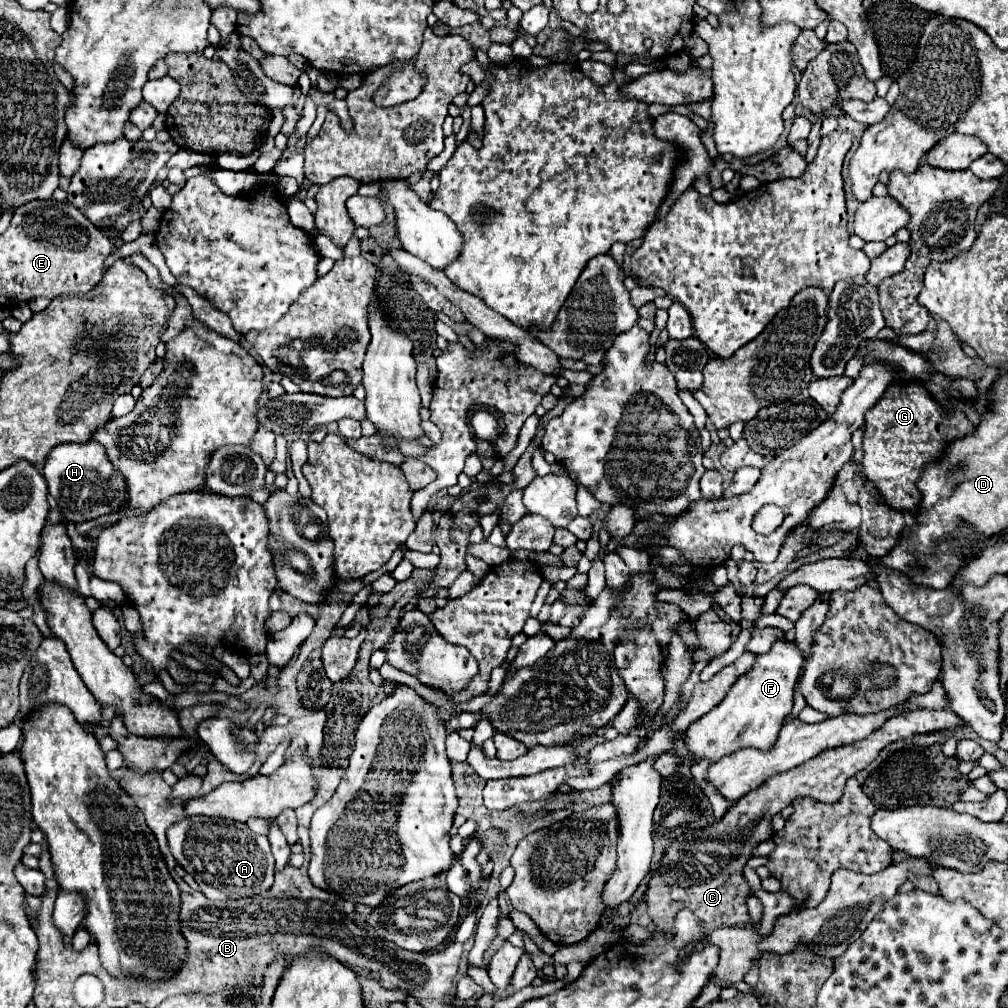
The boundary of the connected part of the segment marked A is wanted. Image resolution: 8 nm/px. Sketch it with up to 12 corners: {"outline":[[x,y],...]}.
{"outline":[[224,818],[166,830],[176,862],[212,902],[274,882],[266,836]]}

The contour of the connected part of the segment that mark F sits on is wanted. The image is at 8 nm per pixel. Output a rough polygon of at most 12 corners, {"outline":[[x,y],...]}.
{"outline":[[802,652],[756,656],[688,728],[694,758],[770,750],[792,710]]}

